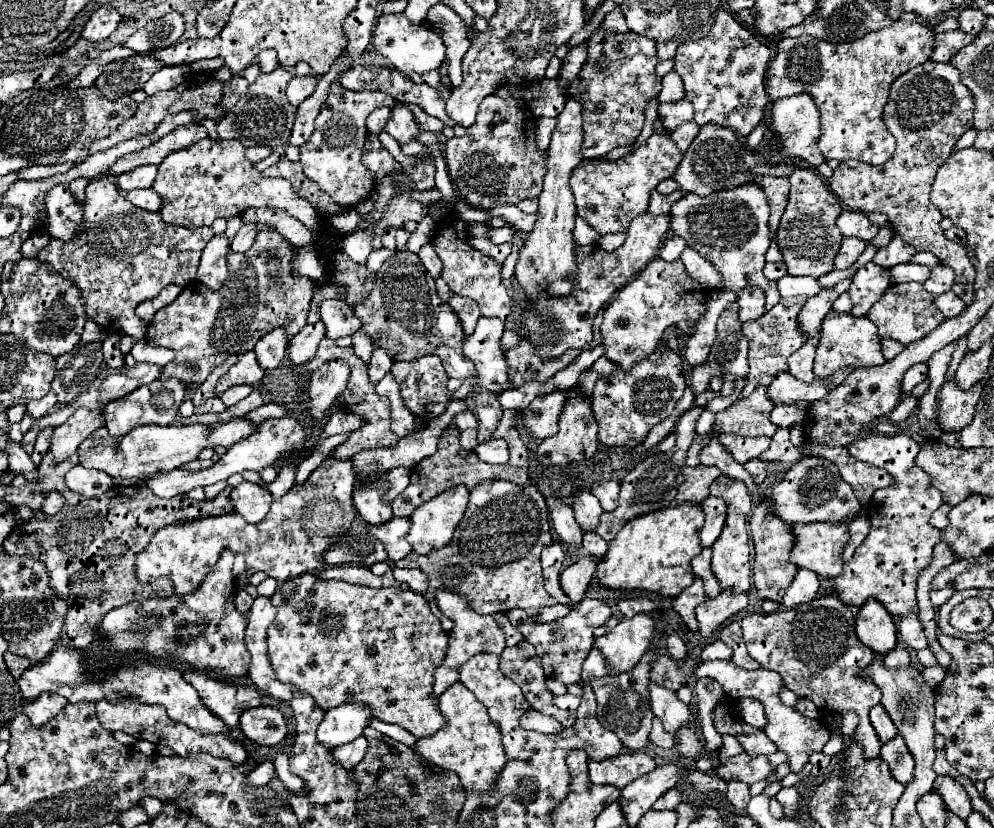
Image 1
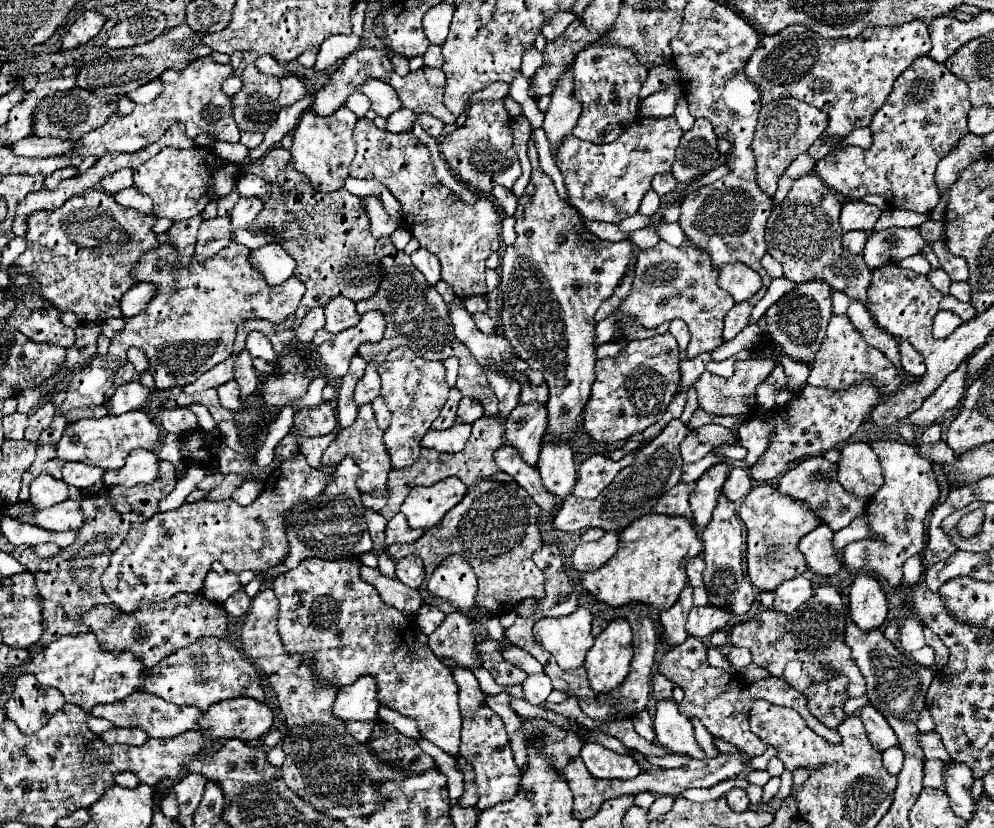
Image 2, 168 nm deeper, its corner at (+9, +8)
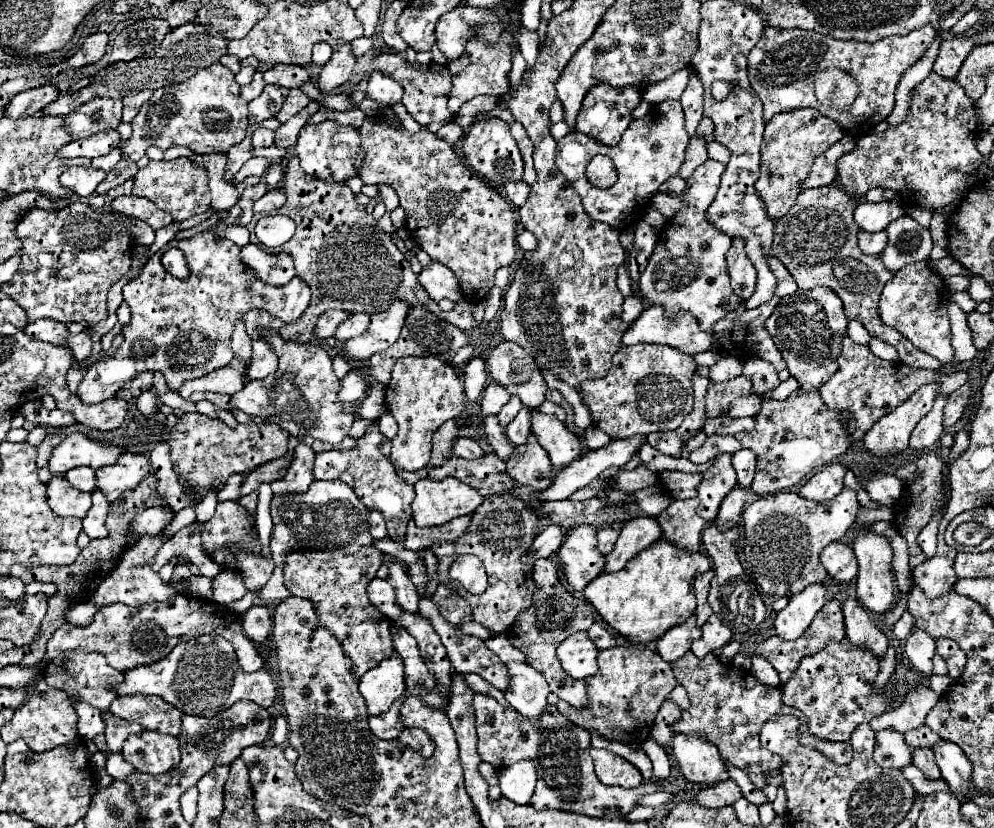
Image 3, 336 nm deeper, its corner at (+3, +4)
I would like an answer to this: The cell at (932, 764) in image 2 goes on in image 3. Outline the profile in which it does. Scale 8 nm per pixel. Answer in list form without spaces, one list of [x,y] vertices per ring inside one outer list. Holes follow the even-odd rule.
[[[919,748],[919,750],[913,750],[913,764],[925,774],[929,776],[929,780],[939,780],[941,778],[941,772],[935,764],[935,756],[933,756],[933,750],[931,748]]]

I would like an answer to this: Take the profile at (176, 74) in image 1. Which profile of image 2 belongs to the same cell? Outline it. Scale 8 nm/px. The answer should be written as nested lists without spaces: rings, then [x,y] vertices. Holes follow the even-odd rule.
[[[153,80],[153,82],[147,82],[147,84],[139,86],[137,90],[127,92],[127,96],[135,104],[147,104],[147,102],[155,100],[159,96],[159,92],[161,92],[161,80]]]

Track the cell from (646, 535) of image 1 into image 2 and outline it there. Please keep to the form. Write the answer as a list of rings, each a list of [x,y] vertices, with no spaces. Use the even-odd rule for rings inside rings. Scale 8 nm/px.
[[[647,514],[621,530],[619,536],[621,540],[615,556],[601,570],[581,574],[581,586],[611,608],[631,602],[651,606],[659,612],[671,608],[687,586],[687,560],[701,554],[701,538],[693,524],[679,516]]]

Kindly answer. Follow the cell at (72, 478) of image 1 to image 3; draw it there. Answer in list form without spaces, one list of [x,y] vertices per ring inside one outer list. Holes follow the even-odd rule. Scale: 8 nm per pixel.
[[[87,466],[73,468],[65,474],[65,478],[69,480],[69,484],[73,488],[83,490],[83,492],[93,492],[93,488],[95,488],[95,470],[93,468],[87,468]]]

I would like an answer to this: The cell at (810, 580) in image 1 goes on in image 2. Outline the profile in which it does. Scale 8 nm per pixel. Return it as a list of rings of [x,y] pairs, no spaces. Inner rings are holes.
[[[797,576],[795,580],[783,582],[775,590],[775,602],[771,610],[777,614],[791,614],[795,612],[803,602],[807,602],[813,596],[813,584],[805,576]]]

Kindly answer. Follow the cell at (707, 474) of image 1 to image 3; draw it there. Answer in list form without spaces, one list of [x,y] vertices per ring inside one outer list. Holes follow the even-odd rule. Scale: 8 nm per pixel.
[[[699,498],[673,500],[669,508],[657,516],[663,528],[665,540],[687,550],[701,548],[701,532],[707,526],[707,522],[695,514],[697,504],[699,504]]]

